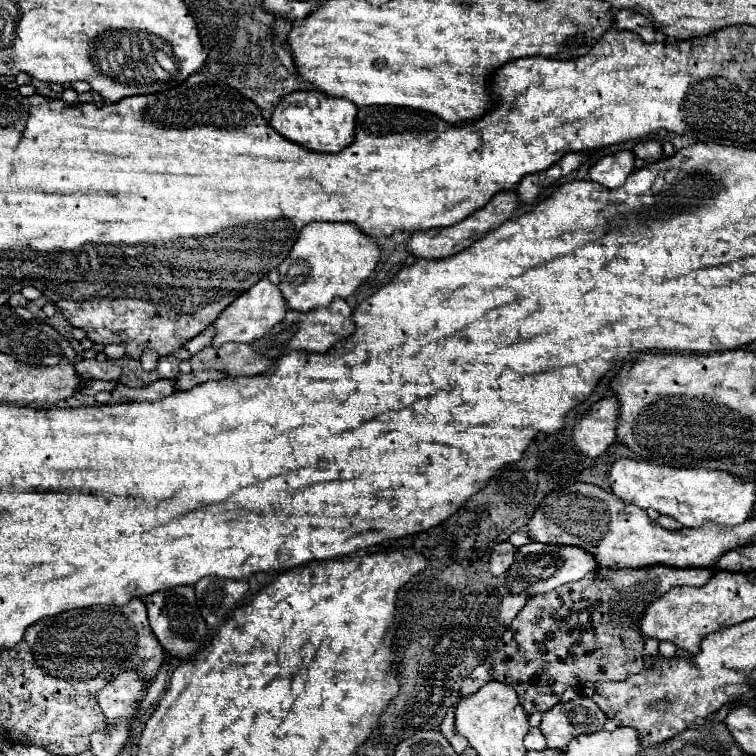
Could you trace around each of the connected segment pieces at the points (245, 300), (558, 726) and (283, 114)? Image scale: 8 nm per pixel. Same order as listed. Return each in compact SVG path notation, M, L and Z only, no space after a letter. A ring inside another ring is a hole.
M262 277L256 285L252 285L248 291L244 291L234 303L230 303L214 321L216 335L212 339L212 345L224 345L226 341L234 343L250 343L260 337L264 337L276 323L280 323L286 315L286 303L276 285L272 285L266 277Z
M578 697L558 703L550 711L542 713L540 731L544 733L550 749L564 749L578 735L600 731L604 723L604 711L600 711L592 699Z
M294 91L280 99L270 117L270 125L286 139L300 143L310 151L338 153L354 141L356 115L358 107L344 97L326 97L320 91Z

